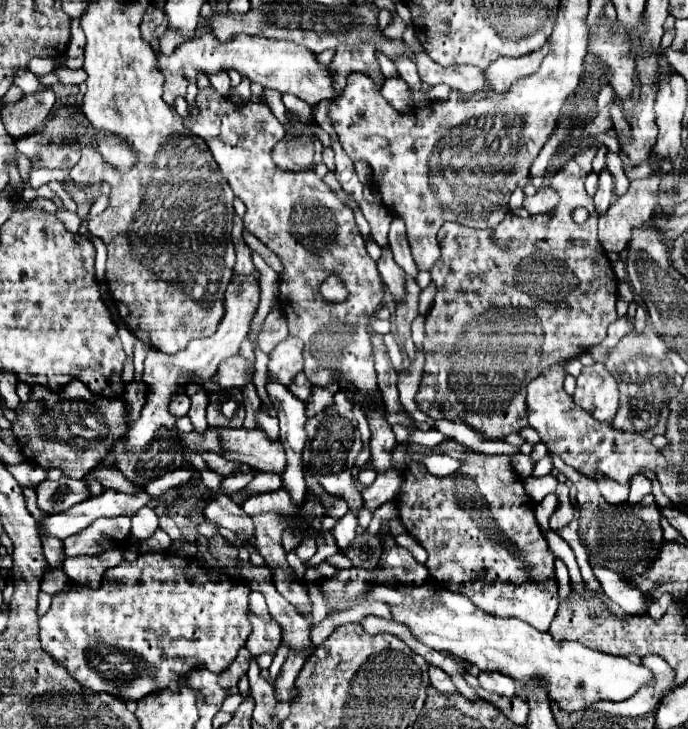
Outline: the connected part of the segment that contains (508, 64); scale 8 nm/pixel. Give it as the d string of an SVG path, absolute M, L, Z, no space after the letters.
M548 43L542 49L522 57L500 57L486 69L486 79L492 83L494 91L504 93L512 81L536 73L544 55L548 55Z

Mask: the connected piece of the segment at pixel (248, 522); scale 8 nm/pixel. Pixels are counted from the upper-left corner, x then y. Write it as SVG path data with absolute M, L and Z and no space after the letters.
M218 495L218 497L206 497L204 499L204 517L218 523L220 527L226 527L230 531L246 531L254 535L252 519L242 511L240 505L236 505L230 497Z

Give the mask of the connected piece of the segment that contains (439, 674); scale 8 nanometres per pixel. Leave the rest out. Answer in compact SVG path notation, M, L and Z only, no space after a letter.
M430 667L430 685L434 689L438 689L440 693L456 693L456 685L452 683L452 679L448 675L444 675L444 671Z

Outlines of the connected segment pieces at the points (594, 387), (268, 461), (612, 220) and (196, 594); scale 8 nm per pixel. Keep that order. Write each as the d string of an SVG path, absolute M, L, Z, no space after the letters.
M602 363L582 367L572 397L576 405L586 409L598 421L612 423L618 411L618 385Z
M218 429L224 443L224 457L230 461L246 463L258 471L284 473L284 447L270 441L260 429Z
M650 177L650 179L636 179L630 183L630 189L626 195L622 195L614 205L610 205L610 209L600 215L600 223L598 223L598 237L602 247L608 253L620 253L622 249L626 249L630 237L632 237L632 229L642 225L652 211L659 208L659 191L660 179L658 177Z
M142 553L138 555L138 559L134 563L120 563L116 567L110 567L106 569L106 575L100 583L98 589L92 589L92 587L84 587L82 583L70 583L68 589L52 595L52 605L48 609L48 613L44 613L40 619L38 619L38 625L40 625L40 643L42 643L42 649L46 653L50 653L60 665L64 665L86 689L90 689L92 693L110 693L114 697L120 697L120 699L132 699L132 701L138 701L154 691L162 691L162 689L170 689L170 691L178 691L178 679L180 675L186 675L192 667L208 667L210 671L214 673L220 673L224 671L238 655L240 647L244 647L248 635L250 635L250 623L246 619L246 613L250 609L250 603L248 603L248 587L242 585L242 583L236 583L232 577L228 577L226 573L220 573L220 571L214 571L214 569L206 569L204 565L200 563L192 563L184 557L178 557L174 553Z

